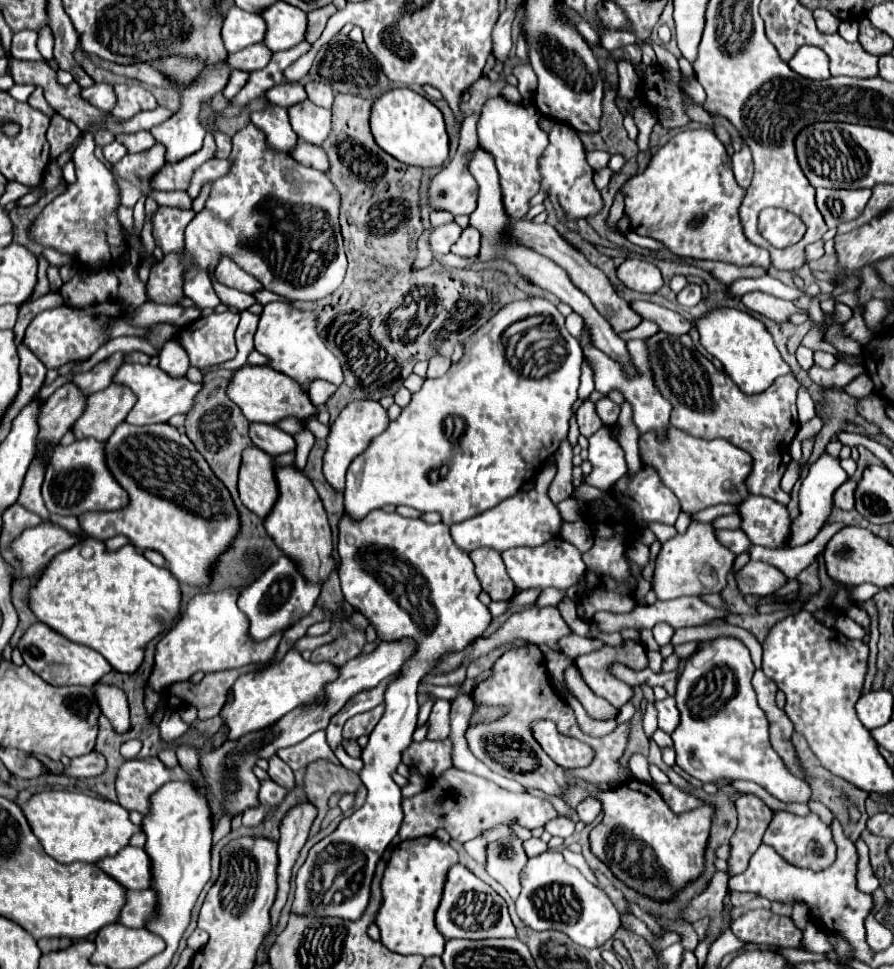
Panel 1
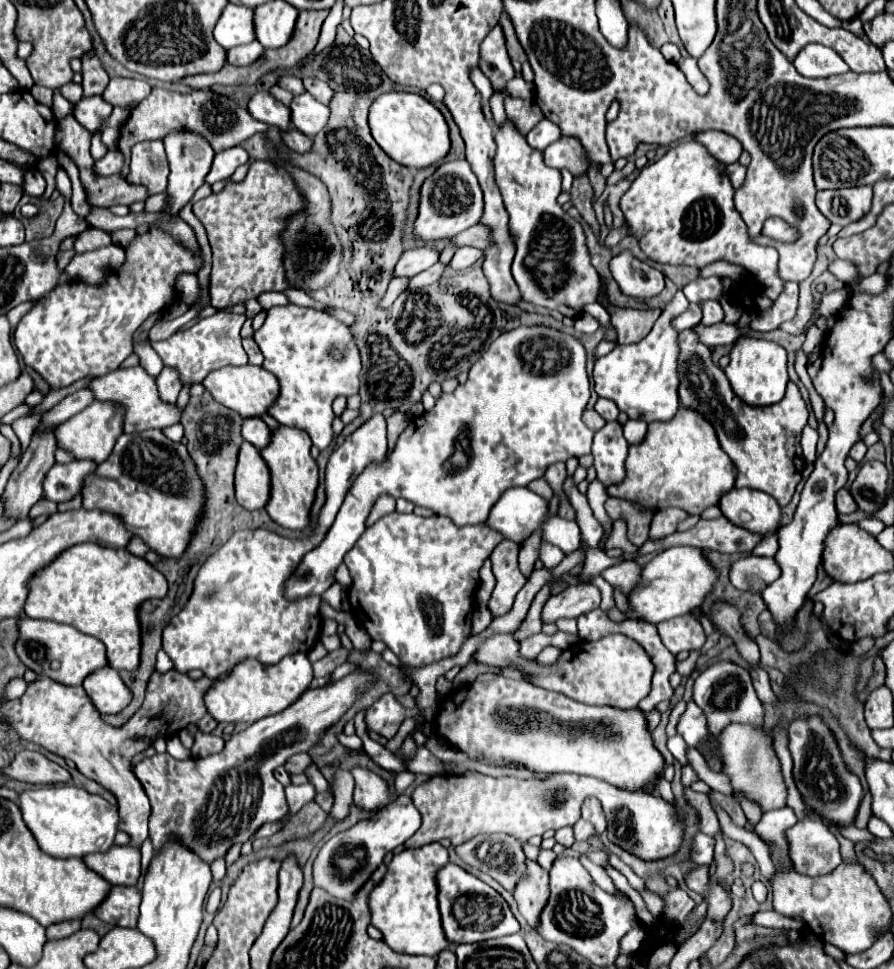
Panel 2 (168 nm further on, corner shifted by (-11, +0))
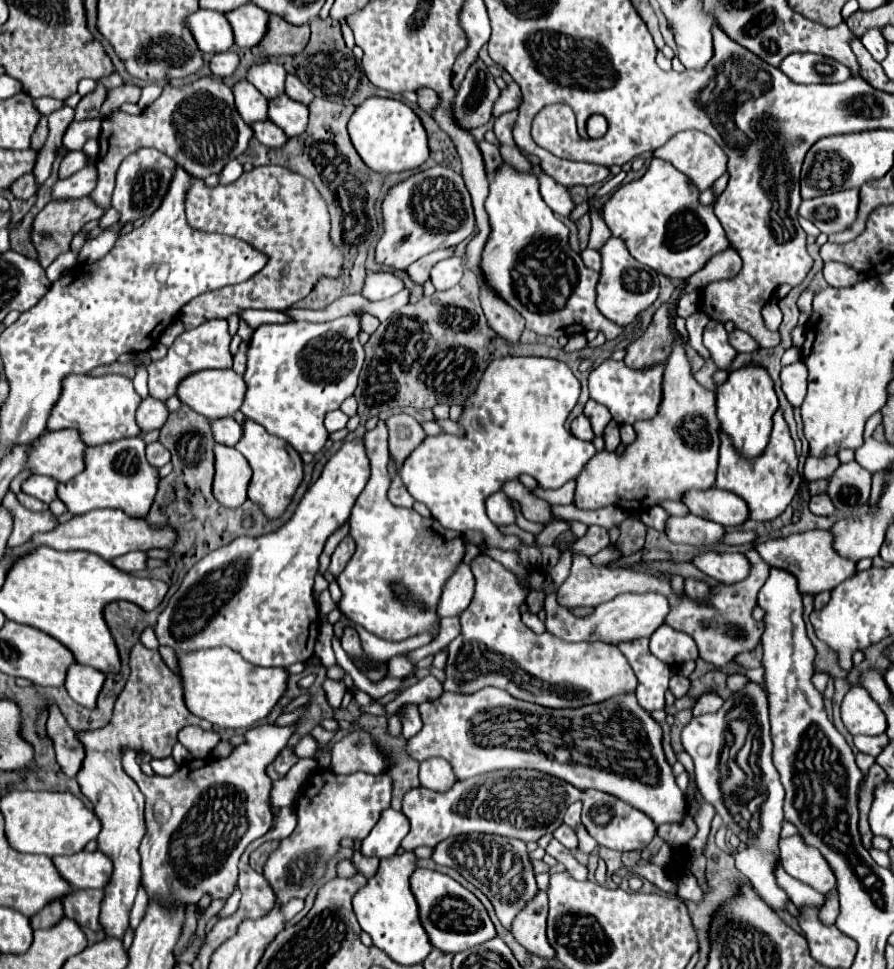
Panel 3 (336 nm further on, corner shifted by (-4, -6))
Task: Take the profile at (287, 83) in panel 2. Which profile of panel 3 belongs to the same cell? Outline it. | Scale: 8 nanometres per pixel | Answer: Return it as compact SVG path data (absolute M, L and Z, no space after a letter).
M261 62L253 64L247 70L247 80L265 96L265 98L275 98L283 94L283 84L285 84L285 68L275 62Z

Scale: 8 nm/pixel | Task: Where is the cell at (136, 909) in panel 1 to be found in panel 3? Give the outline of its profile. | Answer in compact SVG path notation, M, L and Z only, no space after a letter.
M71 890L65 900L65 916L75 920L79 926L101 930L99 924L99 910L101 910L103 890Z

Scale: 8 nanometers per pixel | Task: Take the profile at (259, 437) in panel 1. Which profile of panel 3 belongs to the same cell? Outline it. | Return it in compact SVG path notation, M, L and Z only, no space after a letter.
M217 418L217 420L211 420L209 424L213 430L215 442L225 446L235 446L243 434L241 424L237 424L233 418Z

